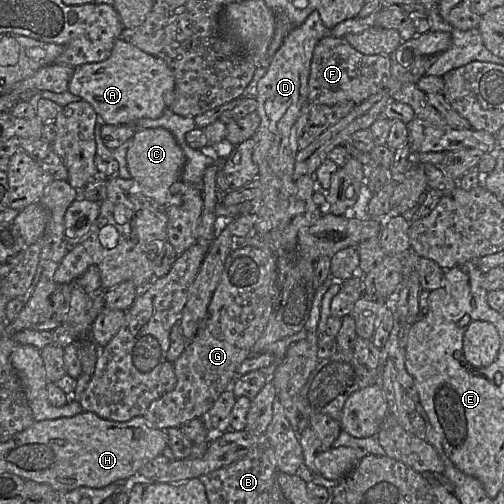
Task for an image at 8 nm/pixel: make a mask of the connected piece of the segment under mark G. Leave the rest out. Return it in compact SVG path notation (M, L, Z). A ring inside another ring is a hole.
M246 246L232 250L226 258L219 286L212 297L206 317L181 356L173 363L177 384L174 390L164 392L150 403L144 415L147 422L153 427L167 430L180 427L193 418L207 416L220 394L233 383L238 366L251 355L252 347L267 327L278 302L276 255L271 249Z

